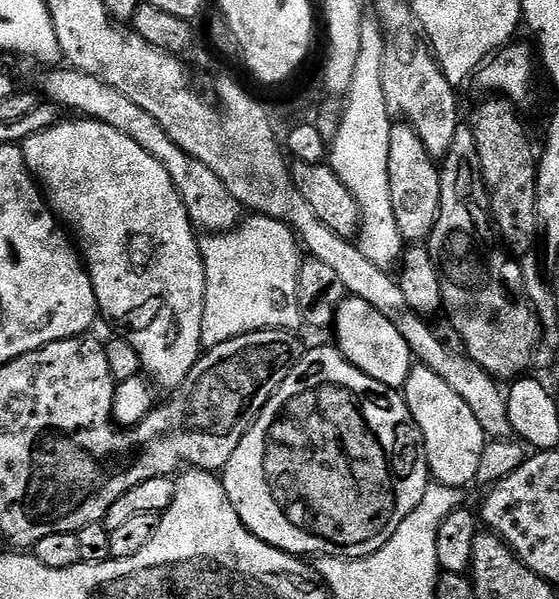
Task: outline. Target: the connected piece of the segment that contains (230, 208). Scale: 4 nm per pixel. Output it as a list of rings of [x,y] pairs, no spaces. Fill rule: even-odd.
[[[52,67],[47,70],[48,74],[40,81],[39,92],[51,104],[60,106],[61,110],[68,111],[73,109],[73,114],[89,121],[100,121],[103,125],[114,127],[114,131],[122,131],[126,139],[134,139],[142,151],[154,155],[162,167],[170,175],[178,195],[188,212],[188,218],[191,219],[193,226],[197,230],[205,229],[205,234],[226,233],[229,229],[235,229],[242,220],[242,206],[226,191],[226,183],[206,167],[198,159],[186,155],[166,131],[162,131],[162,126],[153,119],[142,107],[138,107],[122,95],[122,91],[117,91],[115,87],[110,87],[110,83],[102,83],[102,79],[94,79],[94,75],[86,75],[82,71],[71,67]]]

